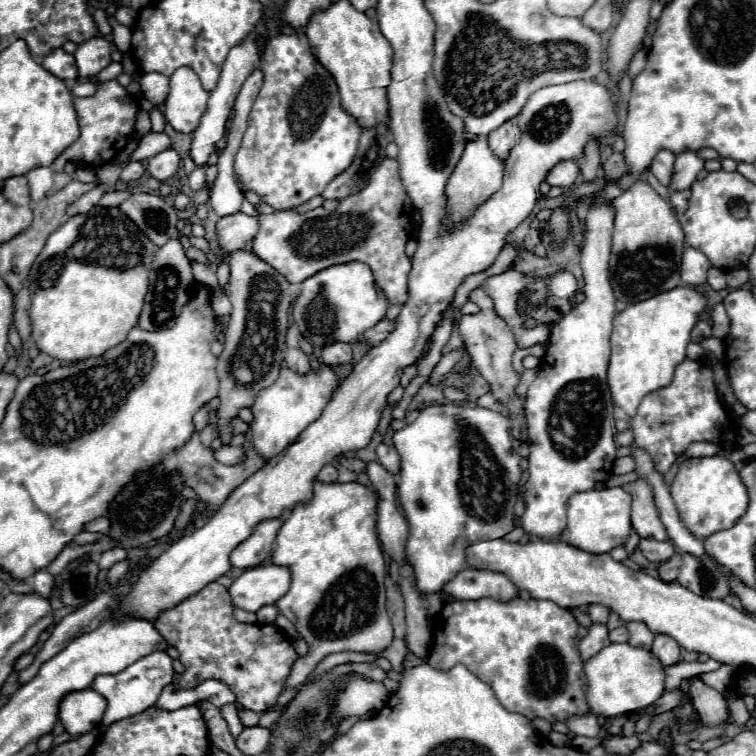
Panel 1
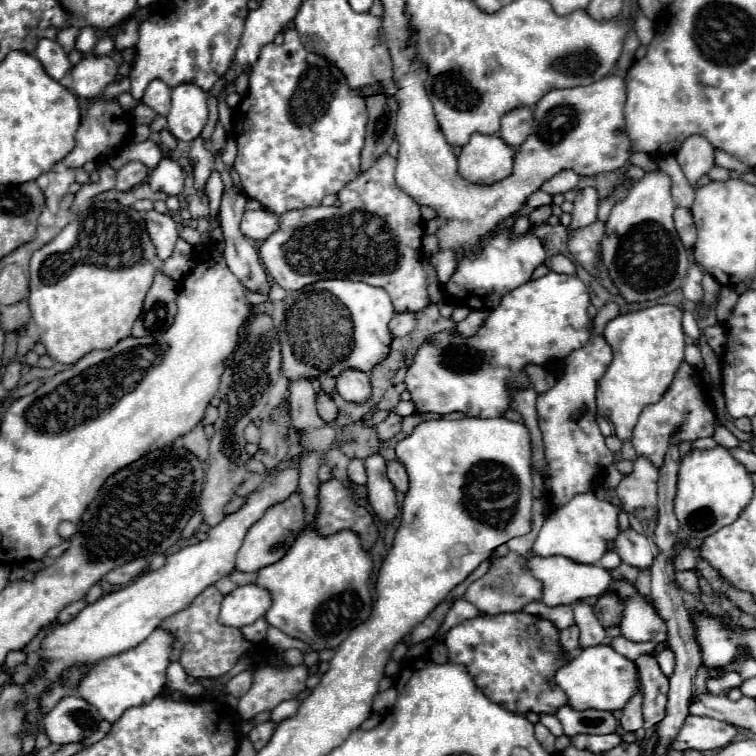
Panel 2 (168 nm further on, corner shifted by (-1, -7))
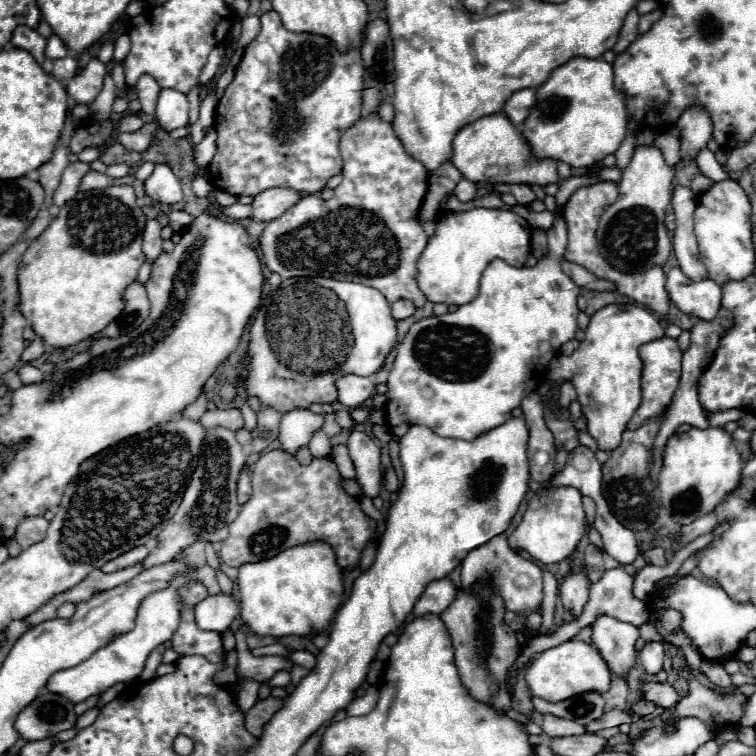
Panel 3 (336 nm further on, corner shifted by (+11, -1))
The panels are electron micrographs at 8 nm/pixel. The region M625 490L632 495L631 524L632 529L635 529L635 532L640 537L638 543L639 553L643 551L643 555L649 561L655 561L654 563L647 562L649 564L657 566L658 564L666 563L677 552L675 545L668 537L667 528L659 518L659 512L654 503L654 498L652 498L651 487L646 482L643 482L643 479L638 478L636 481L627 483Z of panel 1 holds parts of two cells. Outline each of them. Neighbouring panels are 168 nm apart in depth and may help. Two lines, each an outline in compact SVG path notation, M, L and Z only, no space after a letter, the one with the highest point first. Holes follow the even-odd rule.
M643 479L627 483L625 490L632 495L631 524L640 539L670 541L667 528L659 518L659 512L652 498L651 487Z
M640 539L638 543L638 551L649 559L649 561L655 561L654 563L647 562L657 566L661 563L666 563L676 554L675 545L671 541L660 542L655 539Z

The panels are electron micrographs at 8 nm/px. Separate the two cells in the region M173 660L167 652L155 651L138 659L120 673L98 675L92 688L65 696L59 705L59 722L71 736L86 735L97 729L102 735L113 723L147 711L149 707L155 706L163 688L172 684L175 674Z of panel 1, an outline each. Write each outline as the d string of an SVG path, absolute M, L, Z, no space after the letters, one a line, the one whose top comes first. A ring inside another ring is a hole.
M155 651L151 655L138 659L120 673L98 675L93 681L92 688L103 695L107 701L107 709L98 729L100 735L104 734L113 723L133 717L133 715L139 715L139 713L147 711L149 707L155 706L156 699L159 699L163 688L172 684L175 674L173 660L167 655L167 652Z
M83 689L65 696L59 705L59 722L71 736L86 735L99 729L107 701L95 689Z

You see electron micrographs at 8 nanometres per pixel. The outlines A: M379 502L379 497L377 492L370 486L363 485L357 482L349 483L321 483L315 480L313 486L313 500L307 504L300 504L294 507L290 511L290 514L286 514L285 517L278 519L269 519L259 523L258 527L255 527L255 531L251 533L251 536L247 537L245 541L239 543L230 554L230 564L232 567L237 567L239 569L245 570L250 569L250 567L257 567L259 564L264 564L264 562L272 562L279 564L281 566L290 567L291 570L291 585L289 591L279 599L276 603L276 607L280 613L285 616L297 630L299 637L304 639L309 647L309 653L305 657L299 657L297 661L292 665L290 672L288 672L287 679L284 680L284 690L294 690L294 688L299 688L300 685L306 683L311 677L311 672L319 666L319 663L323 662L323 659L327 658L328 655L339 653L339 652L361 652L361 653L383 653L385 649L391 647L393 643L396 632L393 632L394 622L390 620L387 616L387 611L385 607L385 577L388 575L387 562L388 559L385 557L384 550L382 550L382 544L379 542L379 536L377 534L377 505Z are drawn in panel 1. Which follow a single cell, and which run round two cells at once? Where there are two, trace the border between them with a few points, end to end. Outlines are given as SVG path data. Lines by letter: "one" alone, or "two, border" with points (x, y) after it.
A: two, border (284, 517), (275, 535), (273, 550), (269, 560)

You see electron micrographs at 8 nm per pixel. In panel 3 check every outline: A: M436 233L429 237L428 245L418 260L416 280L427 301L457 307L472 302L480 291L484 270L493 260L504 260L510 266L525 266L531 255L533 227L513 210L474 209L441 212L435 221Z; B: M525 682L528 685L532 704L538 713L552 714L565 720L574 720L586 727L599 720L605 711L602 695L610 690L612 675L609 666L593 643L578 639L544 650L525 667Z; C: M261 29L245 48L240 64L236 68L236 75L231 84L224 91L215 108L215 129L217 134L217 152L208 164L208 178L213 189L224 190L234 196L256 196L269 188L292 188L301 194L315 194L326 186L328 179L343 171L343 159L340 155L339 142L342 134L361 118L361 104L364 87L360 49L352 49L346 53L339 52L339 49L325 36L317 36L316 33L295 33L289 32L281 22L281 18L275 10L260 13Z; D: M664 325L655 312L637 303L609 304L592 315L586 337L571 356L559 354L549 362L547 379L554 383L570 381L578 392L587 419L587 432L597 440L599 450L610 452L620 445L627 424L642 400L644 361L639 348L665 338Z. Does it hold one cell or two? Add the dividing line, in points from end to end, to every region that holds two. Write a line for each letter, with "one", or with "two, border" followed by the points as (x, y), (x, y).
A: one
B: two, border (601, 695), (595, 691), (587, 691), (555, 702), (536, 696), (533, 697)
C: one
D: one

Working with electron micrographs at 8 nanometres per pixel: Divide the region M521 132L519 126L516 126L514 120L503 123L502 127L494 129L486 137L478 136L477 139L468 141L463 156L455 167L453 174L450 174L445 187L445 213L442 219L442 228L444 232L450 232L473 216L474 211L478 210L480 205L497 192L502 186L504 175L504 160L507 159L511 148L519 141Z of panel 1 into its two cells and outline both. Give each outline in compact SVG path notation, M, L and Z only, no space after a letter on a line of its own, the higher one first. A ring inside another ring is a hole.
M514 120L503 123L502 127L494 129L485 138L492 154L499 160L506 160L511 148L519 141L521 132L519 126L516 126Z
M484 136L468 141L463 150L463 156L453 174L450 174L445 187L446 203L442 219L444 232L463 226L468 218L473 216L474 211L478 210L480 205L484 205L485 201L501 188L503 175L504 160L495 158Z

